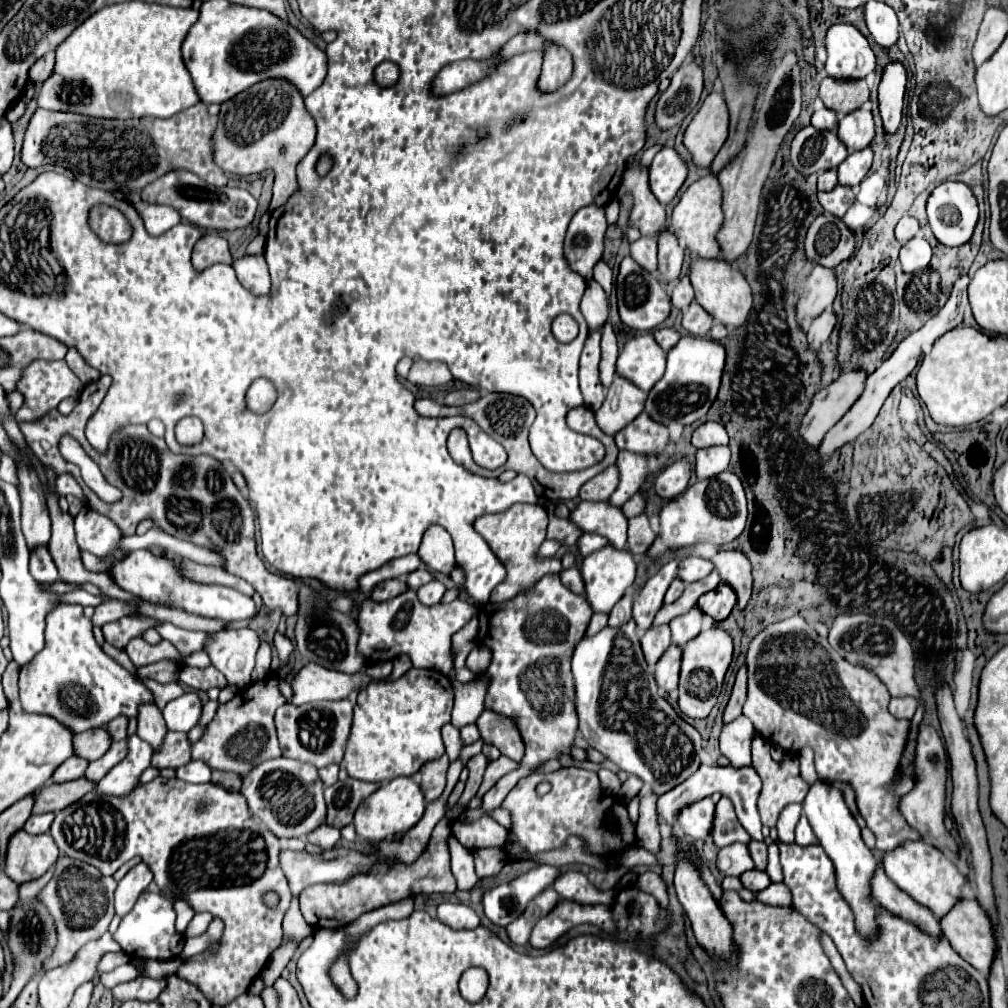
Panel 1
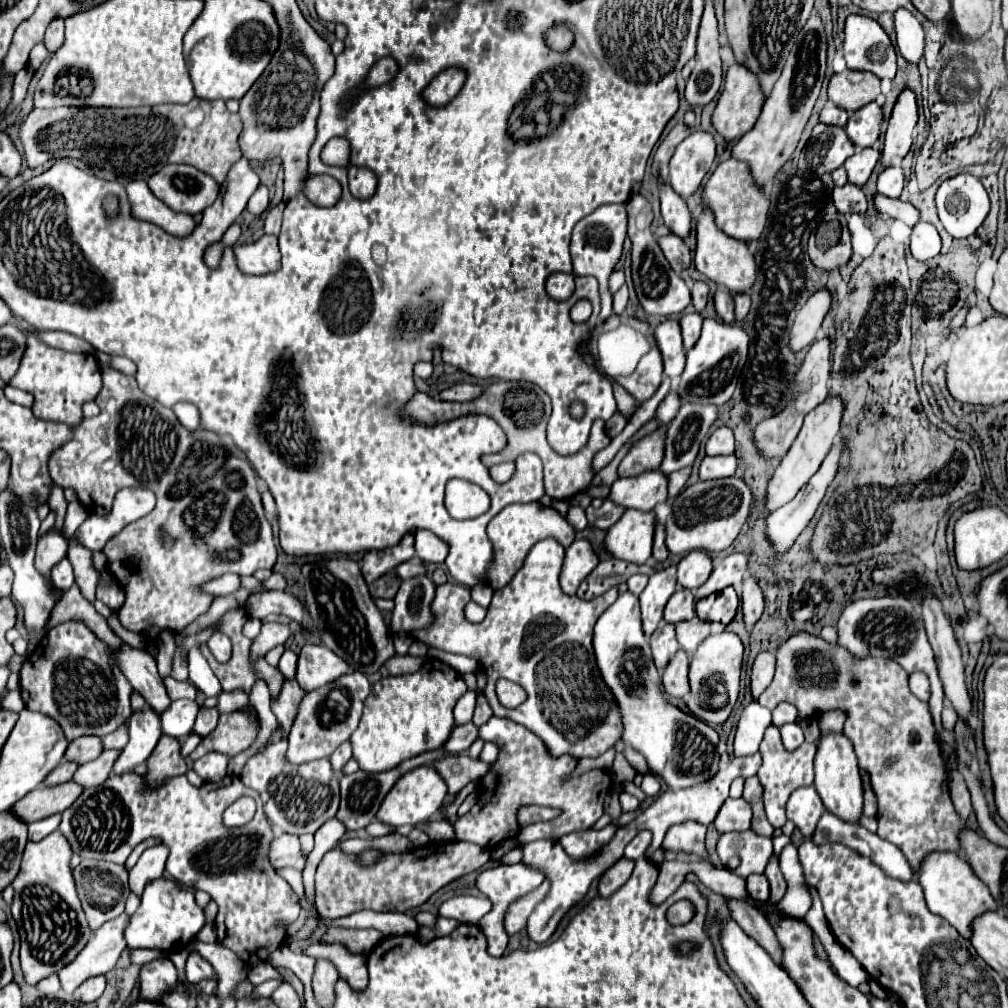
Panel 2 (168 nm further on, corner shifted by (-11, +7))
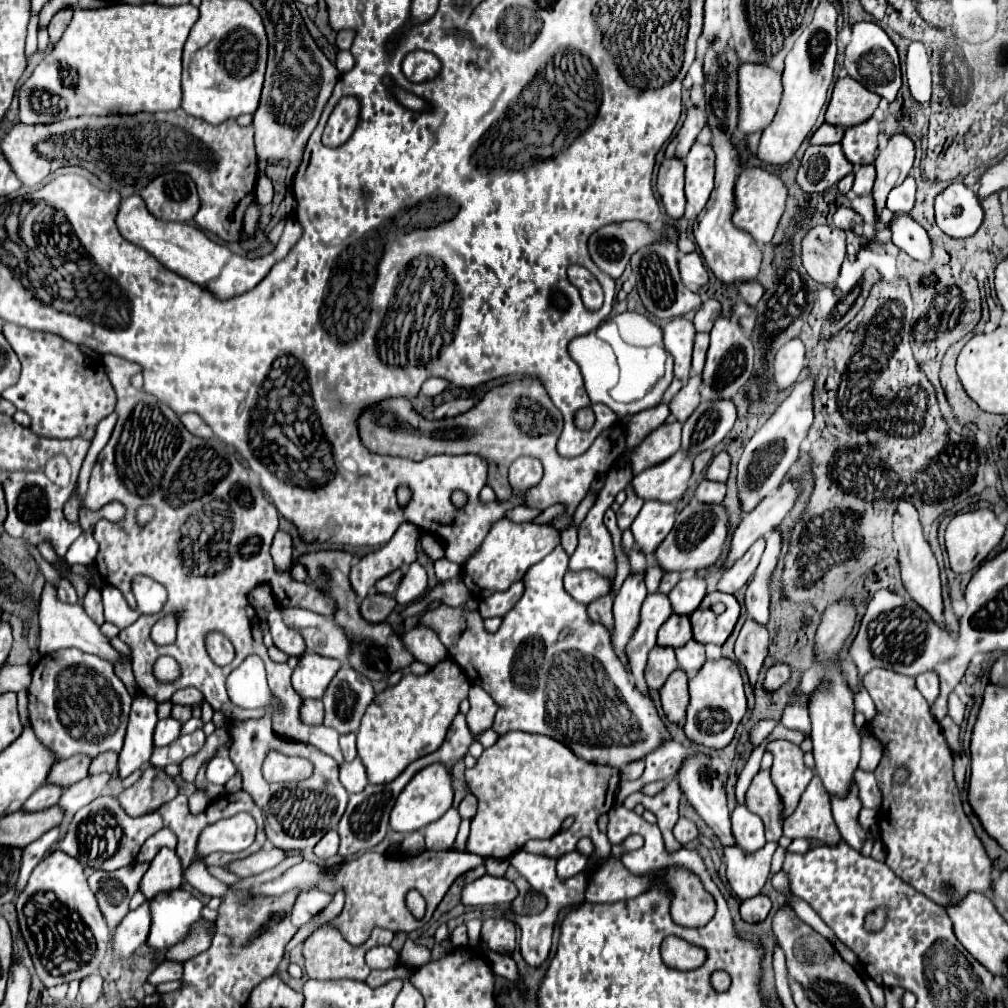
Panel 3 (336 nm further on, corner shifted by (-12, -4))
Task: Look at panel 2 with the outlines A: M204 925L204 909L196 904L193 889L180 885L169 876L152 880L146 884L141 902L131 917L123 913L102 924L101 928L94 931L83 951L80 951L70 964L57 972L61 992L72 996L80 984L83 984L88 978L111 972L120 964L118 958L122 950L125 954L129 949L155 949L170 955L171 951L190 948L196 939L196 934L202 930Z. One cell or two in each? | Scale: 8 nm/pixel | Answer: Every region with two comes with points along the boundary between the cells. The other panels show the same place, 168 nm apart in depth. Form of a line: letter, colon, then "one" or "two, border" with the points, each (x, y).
A: two, border (130, 917), (124, 928), (127, 949)

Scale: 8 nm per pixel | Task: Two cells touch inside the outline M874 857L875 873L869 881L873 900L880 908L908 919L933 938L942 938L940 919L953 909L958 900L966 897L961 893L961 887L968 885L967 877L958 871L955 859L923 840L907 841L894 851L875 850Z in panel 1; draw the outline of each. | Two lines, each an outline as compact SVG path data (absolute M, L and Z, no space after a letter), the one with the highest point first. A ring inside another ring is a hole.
M923 840L907 841L894 848L894 851L885 852L882 864L889 880L893 880L917 903L929 908L937 922L953 909L958 900L966 897L965 893L961 893L961 887L967 887L967 877L958 871L955 859Z
M874 851L876 868L869 881L873 900L879 904L880 908L885 908L903 919L908 919L908 922L914 923L914 926L920 927L922 931L926 931L926 934L932 935L933 938L942 938L940 922L937 922L932 911L909 897L905 891L895 885L893 880L889 880L882 864L884 855L883 851Z

